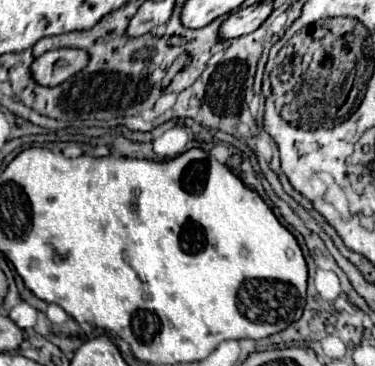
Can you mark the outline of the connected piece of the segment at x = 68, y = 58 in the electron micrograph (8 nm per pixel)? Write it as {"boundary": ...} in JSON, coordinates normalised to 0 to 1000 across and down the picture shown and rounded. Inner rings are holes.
{"boundary":[[[160,131],[112,148],[85,175],[85,208],[112,235],[155,235],[229,186],[240,153],[229,137]]]}

